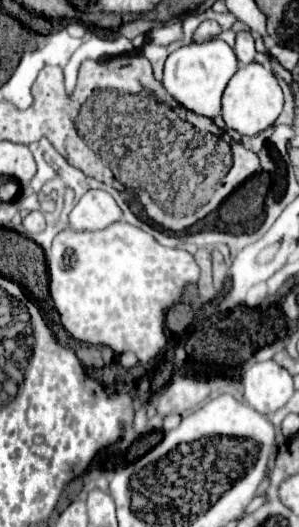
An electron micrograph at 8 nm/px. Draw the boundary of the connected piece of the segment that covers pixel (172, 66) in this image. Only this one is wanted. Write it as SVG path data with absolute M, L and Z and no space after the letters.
M217 37L203 43L191 43L173 51L165 61L163 87L185 109L213 119L221 113L221 95L229 79L235 75L235 71L237 71L237 57L233 49Z

